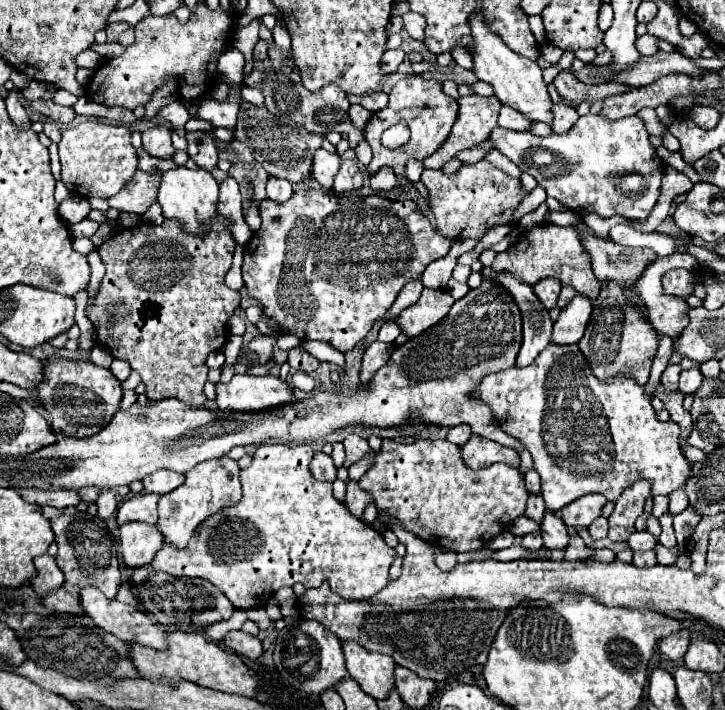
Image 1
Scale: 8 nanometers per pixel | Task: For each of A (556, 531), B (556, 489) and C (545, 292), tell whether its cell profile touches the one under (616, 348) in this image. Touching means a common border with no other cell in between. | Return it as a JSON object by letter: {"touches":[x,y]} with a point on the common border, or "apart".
{"A":"apart","B":{"touches":[599,378]},"C":"apart"}

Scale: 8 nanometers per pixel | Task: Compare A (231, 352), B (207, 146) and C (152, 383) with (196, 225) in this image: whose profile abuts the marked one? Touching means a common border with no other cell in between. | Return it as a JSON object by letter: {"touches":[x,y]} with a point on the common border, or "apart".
{"A":"apart","B":{"touches":[203,169]},"C":{"touches":[190,232]}}

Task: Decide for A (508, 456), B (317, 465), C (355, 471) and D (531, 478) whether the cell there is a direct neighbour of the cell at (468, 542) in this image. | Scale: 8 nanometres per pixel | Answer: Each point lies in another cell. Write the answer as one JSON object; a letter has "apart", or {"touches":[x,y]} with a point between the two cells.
{"A":{"touches":[484,467]},"B":"apart","C":{"touches":[368,468]},"D":{"touches":[525,486]}}

